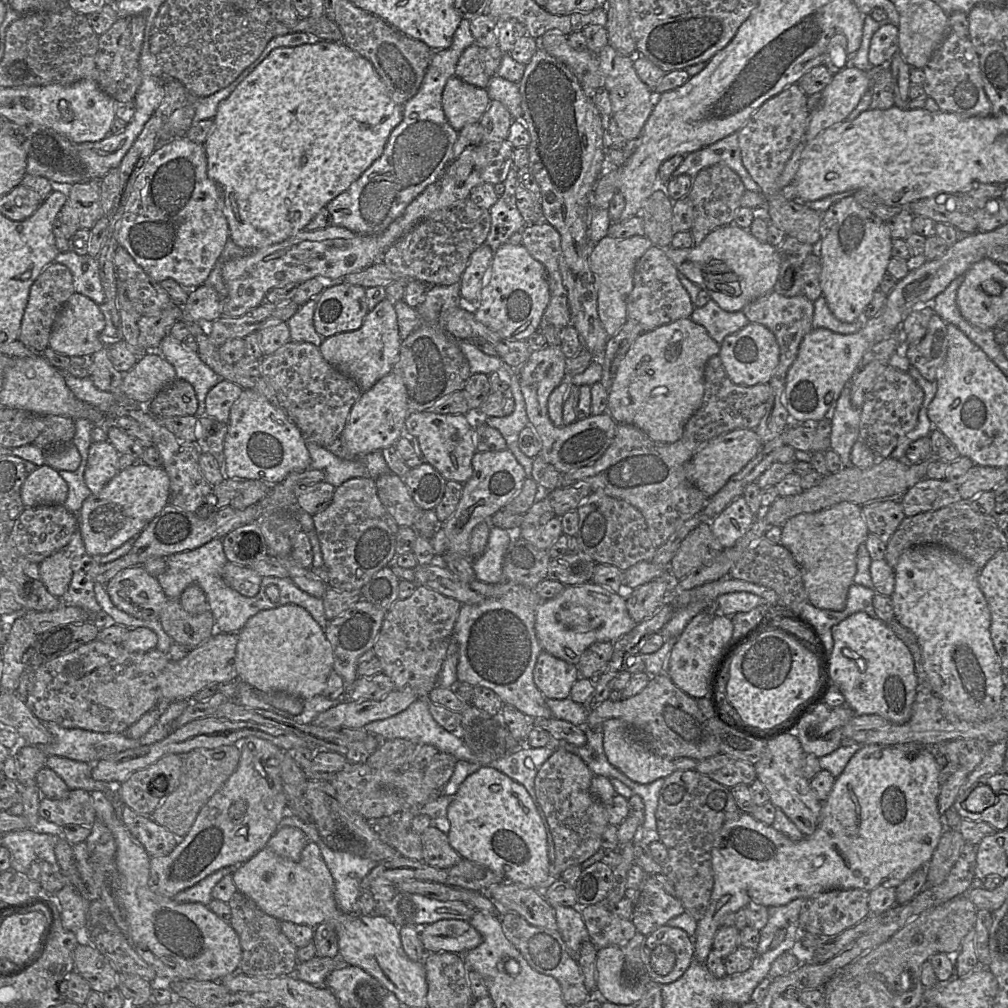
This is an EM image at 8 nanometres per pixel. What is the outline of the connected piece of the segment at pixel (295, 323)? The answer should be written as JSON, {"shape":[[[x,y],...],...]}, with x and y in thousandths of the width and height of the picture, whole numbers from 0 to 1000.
{"shape":[[[320,289],[298,304],[297,308],[285,318],[290,338],[307,339],[316,344],[322,336],[313,329],[312,324],[312,310],[319,292]]]}

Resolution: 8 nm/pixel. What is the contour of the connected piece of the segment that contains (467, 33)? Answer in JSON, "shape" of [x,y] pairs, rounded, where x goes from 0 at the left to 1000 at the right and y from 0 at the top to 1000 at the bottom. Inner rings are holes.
{"shape":[[[460,18],[457,20],[445,48],[430,51],[417,87],[400,104],[400,117],[389,129],[379,154],[343,189],[324,202],[331,223],[356,233],[381,230],[424,185],[437,177],[447,162],[455,131],[440,114],[438,92],[443,79],[451,74],[457,54],[471,43],[466,21]]]}

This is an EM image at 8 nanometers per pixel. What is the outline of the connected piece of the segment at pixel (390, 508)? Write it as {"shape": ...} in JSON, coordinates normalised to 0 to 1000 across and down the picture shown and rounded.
{"shape":[[[391,469],[377,471],[373,476],[375,493],[396,523],[410,523],[418,506],[411,498],[399,474]]]}

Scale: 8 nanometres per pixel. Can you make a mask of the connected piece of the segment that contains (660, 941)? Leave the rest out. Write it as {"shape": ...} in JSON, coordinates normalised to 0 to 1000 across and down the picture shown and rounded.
{"shape":[[[659,918],[644,927],[637,941],[643,971],[656,977],[676,969],[688,951],[688,933],[676,921]]]}

